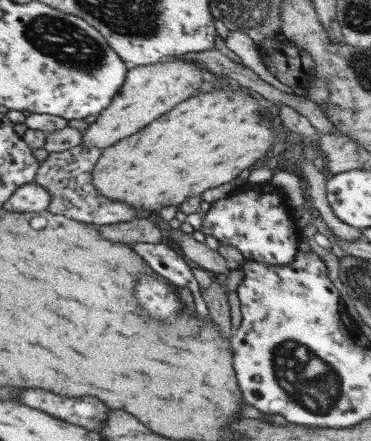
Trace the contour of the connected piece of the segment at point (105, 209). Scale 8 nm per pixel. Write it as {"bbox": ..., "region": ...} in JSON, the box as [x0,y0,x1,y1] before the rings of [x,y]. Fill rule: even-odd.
{"bbox":[34,144,140,225],"region":[[[80,144],[70,150],[50,153],[46,161],[40,162],[34,182],[50,194],[51,200],[46,211],[64,215],[82,223],[94,223],[94,225],[110,225],[140,218],[138,210],[123,201],[111,201],[94,188],[91,171],[103,151],[101,148],[86,148]]]}

